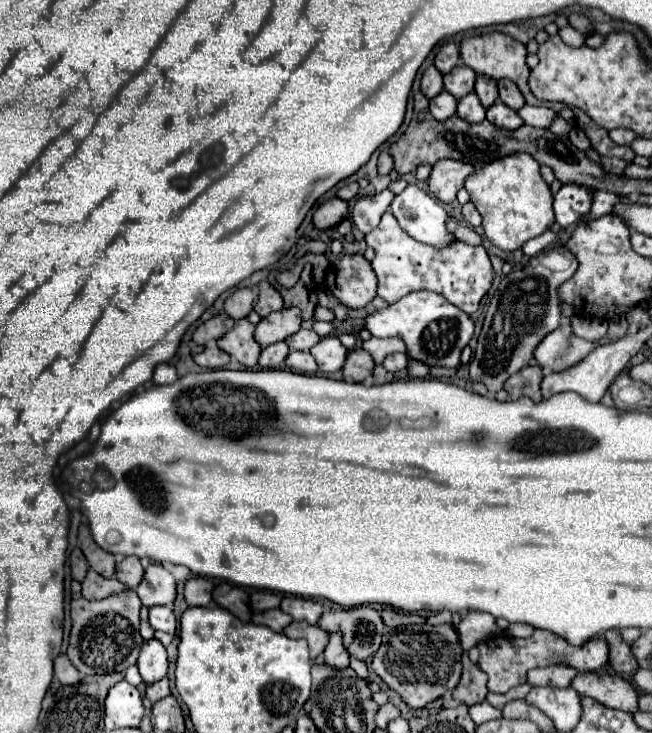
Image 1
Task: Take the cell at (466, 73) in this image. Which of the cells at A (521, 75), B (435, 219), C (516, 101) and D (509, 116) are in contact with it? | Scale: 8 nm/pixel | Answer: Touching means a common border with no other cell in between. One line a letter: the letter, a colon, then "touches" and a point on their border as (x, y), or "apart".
A: touches (468, 67)
B: apart
C: apart
D: apart

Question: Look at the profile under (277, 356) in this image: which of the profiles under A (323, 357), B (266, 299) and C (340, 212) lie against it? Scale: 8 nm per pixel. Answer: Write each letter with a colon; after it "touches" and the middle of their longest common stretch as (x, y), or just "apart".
A: apart
B: apart
C: apart

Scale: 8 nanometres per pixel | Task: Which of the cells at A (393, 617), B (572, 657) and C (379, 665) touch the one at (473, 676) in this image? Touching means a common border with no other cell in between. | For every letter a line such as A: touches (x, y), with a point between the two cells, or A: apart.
A: apart
B: touches (486, 675)
C: touches (460, 674)

